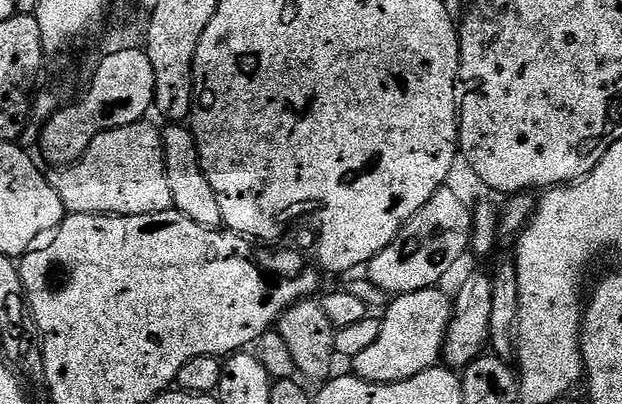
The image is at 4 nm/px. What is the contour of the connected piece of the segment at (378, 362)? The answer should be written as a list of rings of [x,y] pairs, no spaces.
[[[438,286],[395,296],[383,308],[374,345],[350,361],[351,374],[371,383],[397,383],[437,366],[444,354],[444,338],[452,320],[452,301],[453,296],[440,291]]]

